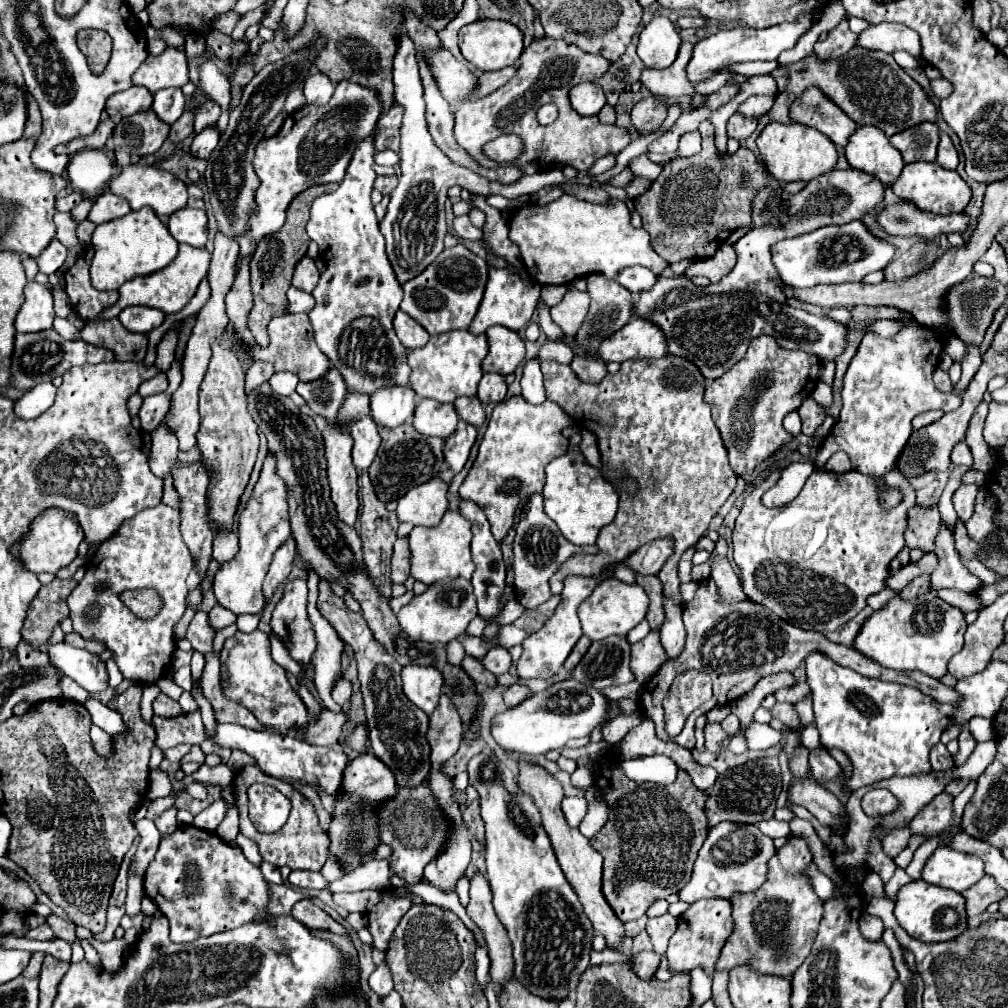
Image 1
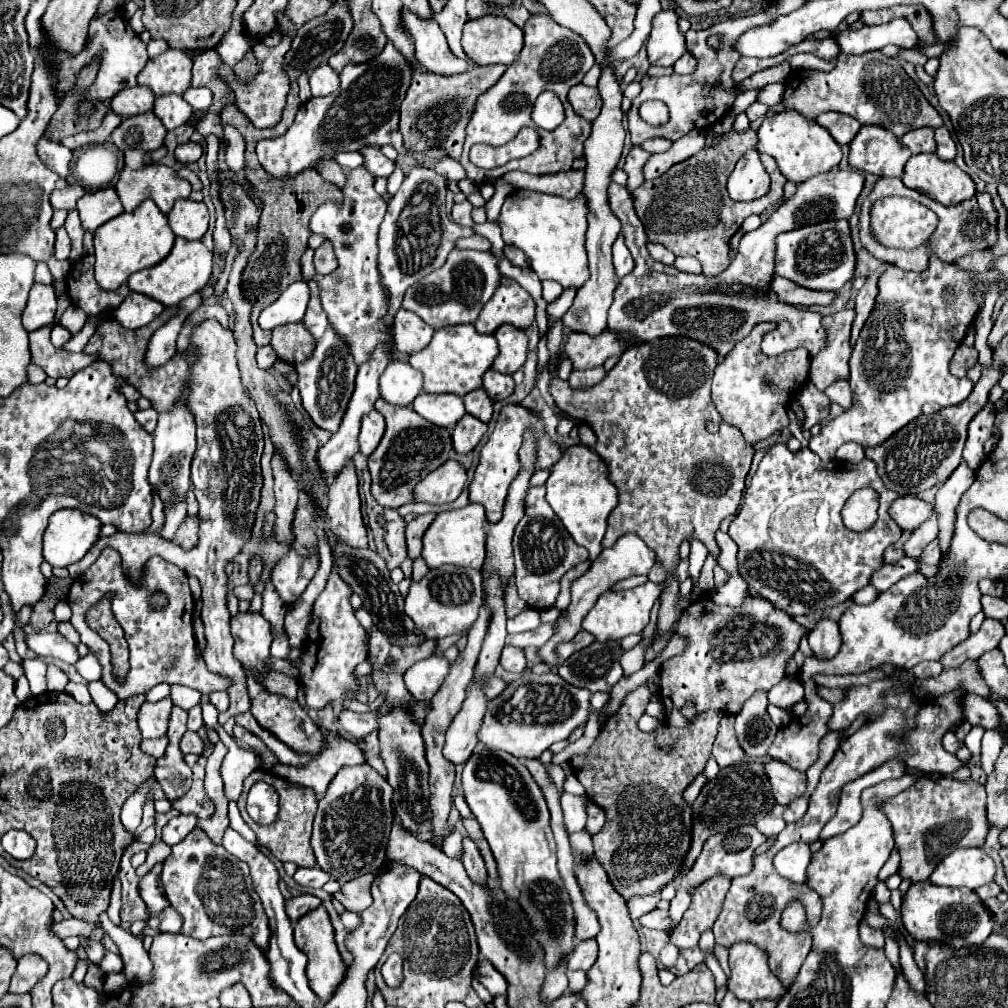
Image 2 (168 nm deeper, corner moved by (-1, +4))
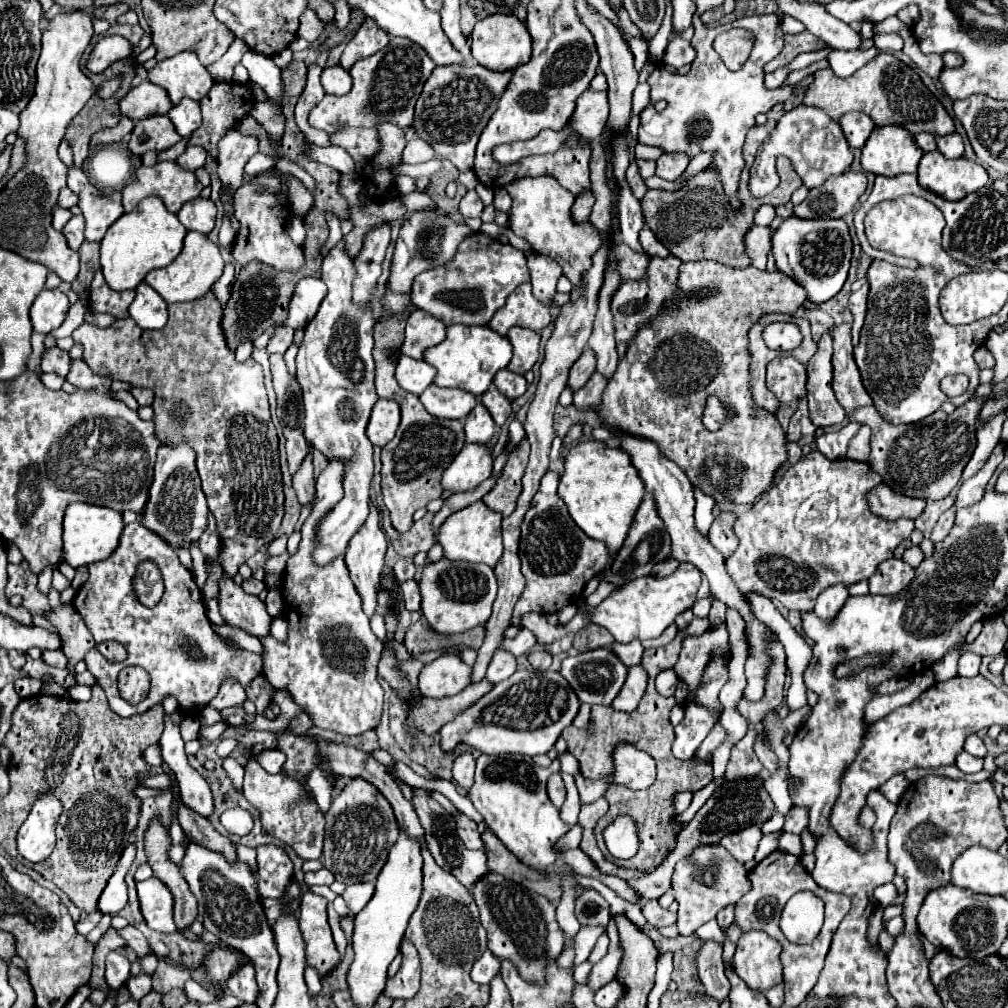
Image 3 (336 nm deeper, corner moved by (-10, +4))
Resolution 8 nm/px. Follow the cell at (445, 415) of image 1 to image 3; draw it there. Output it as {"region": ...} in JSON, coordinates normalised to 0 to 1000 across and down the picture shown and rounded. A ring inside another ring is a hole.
{"region":[[[427,381],[419,393],[417,399],[421,401],[421,405],[435,413],[435,415],[448,415],[448,417],[456,417],[460,413],[464,413],[470,403],[472,403],[472,393],[454,385],[435,385],[431,381]]]}

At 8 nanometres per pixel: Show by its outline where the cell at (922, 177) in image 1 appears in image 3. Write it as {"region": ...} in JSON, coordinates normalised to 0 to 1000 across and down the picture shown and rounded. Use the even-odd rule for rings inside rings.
{"region":[[[929,149],[915,155],[911,165],[911,181],[915,187],[938,198],[954,198],[956,194],[976,187],[980,173],[968,161],[958,157],[940,159]]]}

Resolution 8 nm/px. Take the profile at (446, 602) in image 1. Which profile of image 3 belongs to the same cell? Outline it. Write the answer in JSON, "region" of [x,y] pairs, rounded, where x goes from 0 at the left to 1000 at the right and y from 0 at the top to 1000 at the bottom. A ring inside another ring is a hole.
{"region":[[[438,554],[431,560],[421,562],[417,573],[417,607],[433,627],[456,629],[484,617],[488,609],[488,597],[492,593],[492,583],[492,571],[486,562],[468,558],[446,558]]]}

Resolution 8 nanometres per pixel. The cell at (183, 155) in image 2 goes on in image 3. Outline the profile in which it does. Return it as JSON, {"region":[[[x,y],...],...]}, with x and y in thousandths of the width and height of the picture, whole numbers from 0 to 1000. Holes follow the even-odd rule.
{"region":[[[187,145],[185,151],[177,157],[177,163],[179,163],[181,167],[190,169],[190,171],[196,169],[196,167],[200,167],[202,161],[204,161],[204,149],[198,147],[198,145]]]}

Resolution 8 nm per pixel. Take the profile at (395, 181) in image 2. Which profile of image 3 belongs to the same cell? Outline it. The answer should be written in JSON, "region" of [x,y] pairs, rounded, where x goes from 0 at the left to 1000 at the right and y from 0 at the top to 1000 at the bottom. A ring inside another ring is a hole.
{"region":[[[409,137],[399,151],[401,163],[417,163],[417,161],[425,161],[429,157],[431,157],[431,149],[417,137]]]}

